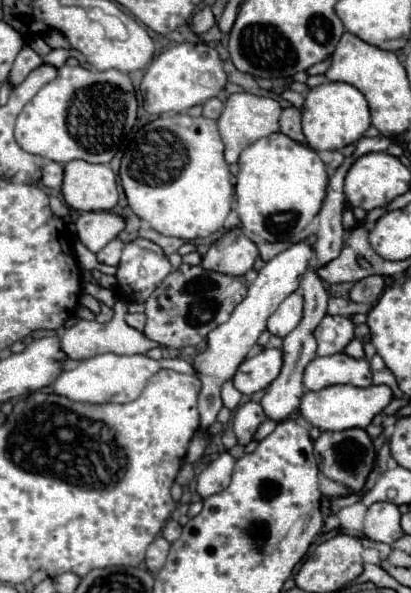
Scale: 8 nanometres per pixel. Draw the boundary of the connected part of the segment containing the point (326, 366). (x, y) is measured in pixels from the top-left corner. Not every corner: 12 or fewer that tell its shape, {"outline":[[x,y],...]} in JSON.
{"outline":[[345,353],[313,359],[303,385],[319,391],[329,385],[371,385],[365,359]]}

